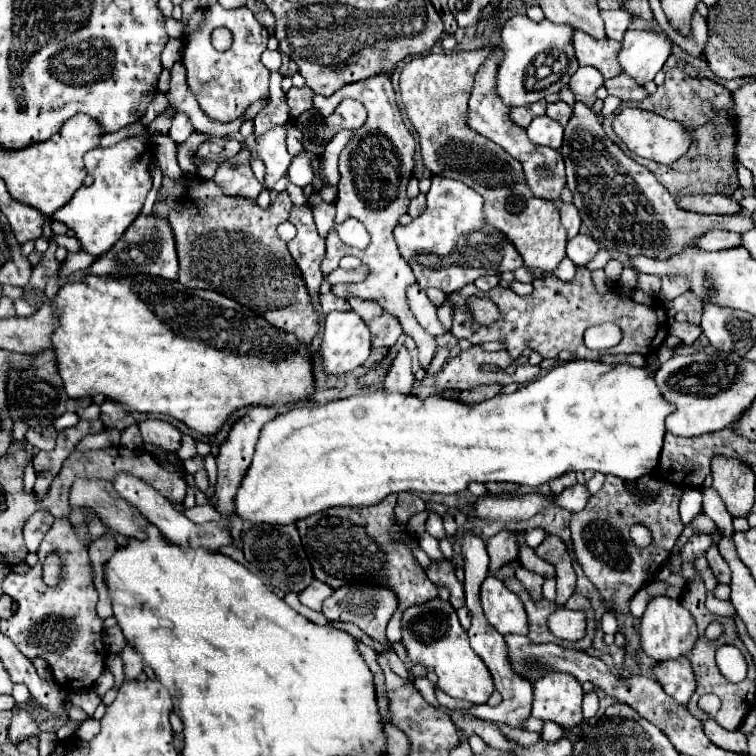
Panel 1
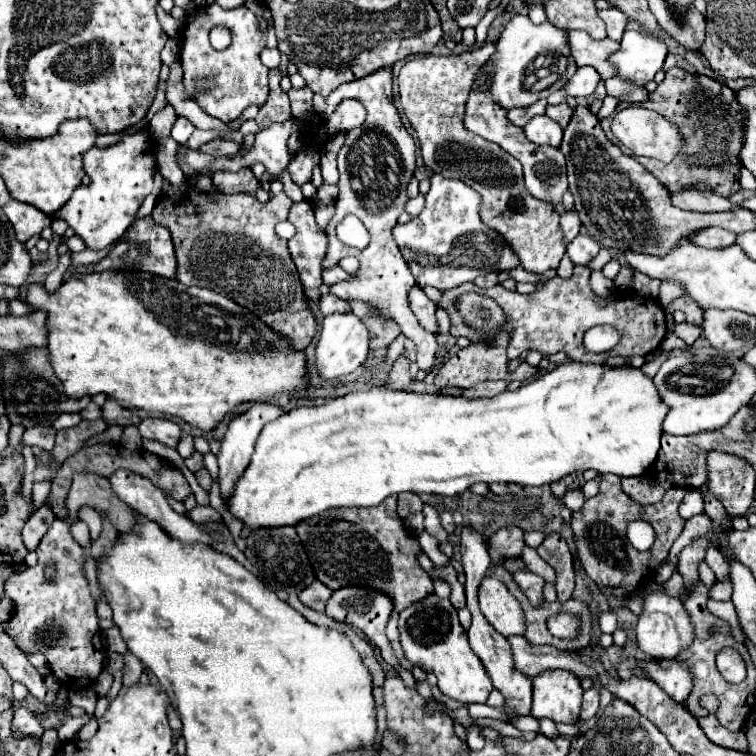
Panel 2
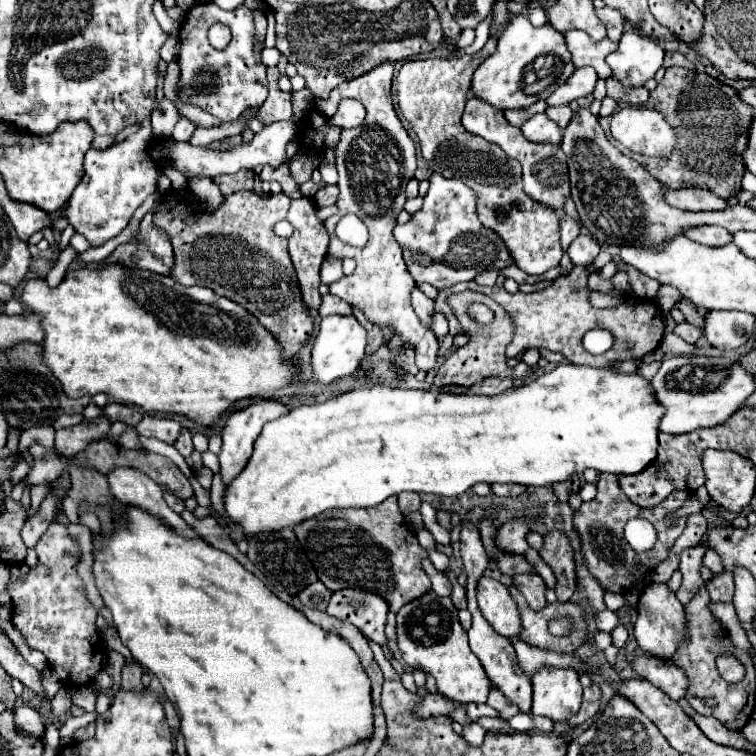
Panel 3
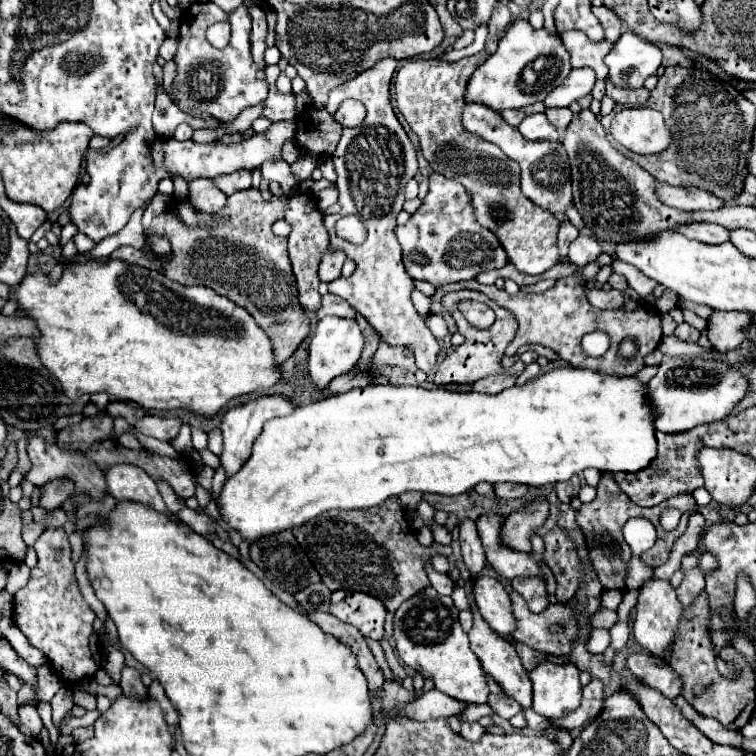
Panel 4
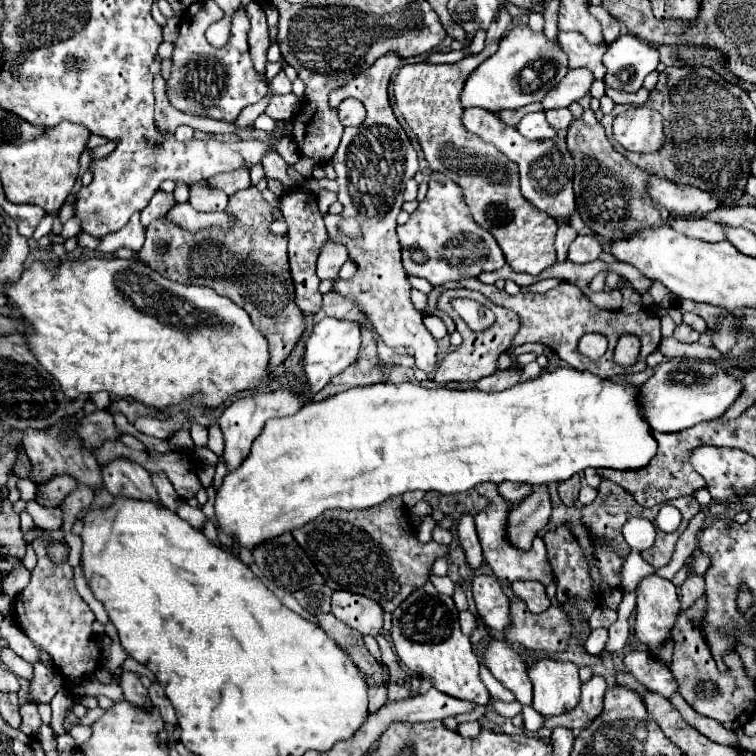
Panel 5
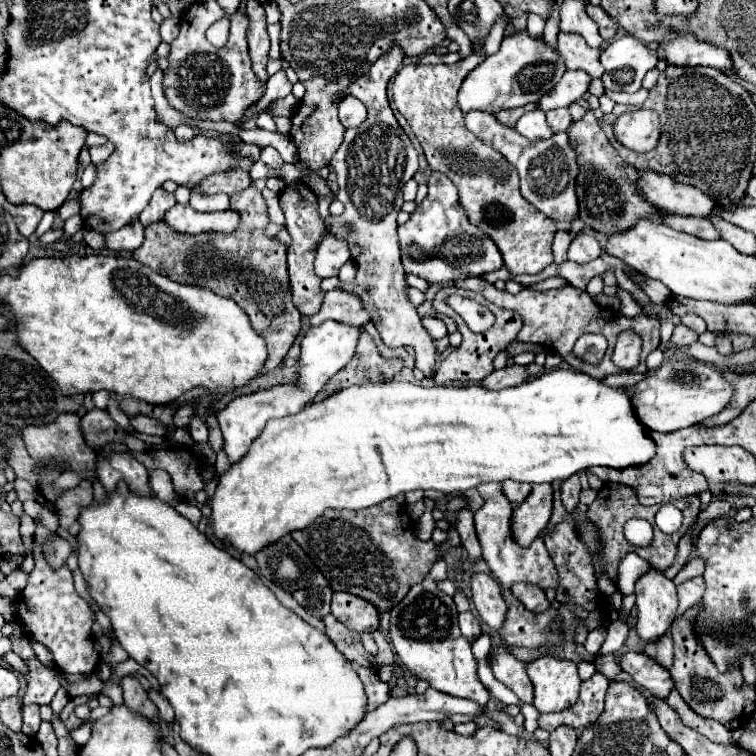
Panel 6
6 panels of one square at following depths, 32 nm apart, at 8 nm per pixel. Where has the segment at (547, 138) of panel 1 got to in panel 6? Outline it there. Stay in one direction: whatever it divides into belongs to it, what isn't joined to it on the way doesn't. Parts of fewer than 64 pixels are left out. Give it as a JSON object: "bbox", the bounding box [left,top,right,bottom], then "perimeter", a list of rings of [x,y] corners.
{"bbox":[516,110,554,140],"perimeter":[[[534,110],[534,112],[528,112],[524,114],[518,124],[516,124],[516,130],[526,136],[528,140],[542,140],[542,138],[550,138],[554,136],[554,132],[548,128],[546,124],[546,116],[542,110]]]}

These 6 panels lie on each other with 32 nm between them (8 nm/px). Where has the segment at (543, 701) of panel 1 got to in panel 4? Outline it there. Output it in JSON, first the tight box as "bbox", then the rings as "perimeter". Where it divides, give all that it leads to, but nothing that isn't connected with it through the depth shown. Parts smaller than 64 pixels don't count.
{"bbox":[530,664,582,718],"perimeter":[[[540,664],[530,672],[534,684],[532,710],[546,718],[564,718],[580,706],[582,684],[578,680],[578,668],[574,664],[556,666]]]}

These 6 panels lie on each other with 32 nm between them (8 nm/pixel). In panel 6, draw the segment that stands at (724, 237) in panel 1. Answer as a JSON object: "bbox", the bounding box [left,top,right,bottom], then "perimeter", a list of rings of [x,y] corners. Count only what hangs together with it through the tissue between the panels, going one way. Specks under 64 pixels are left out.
{"bbox":[662,212,720,240],"perimeter":[[[668,212],[662,218],[664,224],[668,224],[670,228],[678,230],[678,232],[686,232],[690,236],[702,238],[702,240],[720,240],[720,232],[718,228],[708,220],[708,218],[694,218],[694,216],[680,216],[680,214],[672,214]]]}

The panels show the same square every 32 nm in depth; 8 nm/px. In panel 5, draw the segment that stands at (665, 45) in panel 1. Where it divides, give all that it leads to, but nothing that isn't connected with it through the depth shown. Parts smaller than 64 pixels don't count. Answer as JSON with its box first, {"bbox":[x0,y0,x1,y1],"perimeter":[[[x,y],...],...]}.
{"bbox":[604,34,658,92],"perimeter":[[[622,34],[604,54],[604,66],[608,70],[604,82],[616,90],[636,92],[642,88],[644,78],[654,72],[658,64],[658,48],[642,42],[634,34]]]}

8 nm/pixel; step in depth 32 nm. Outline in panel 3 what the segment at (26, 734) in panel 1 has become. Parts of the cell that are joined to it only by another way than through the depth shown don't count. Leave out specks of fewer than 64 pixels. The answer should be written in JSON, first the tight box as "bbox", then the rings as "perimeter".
{"bbox":[14,704,44,738],"perimeter":[[[26,704],[16,706],[14,726],[16,726],[18,732],[26,732],[26,734],[32,734],[36,738],[40,738],[44,734],[44,724],[42,724],[40,714],[36,710],[32,710],[30,706],[26,706]]]}

